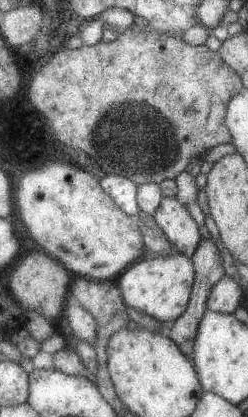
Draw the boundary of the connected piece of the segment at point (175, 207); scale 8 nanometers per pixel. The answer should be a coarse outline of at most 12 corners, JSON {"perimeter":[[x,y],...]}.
{"perimeter":[[164,197],[153,216],[192,259],[202,236],[188,208]]}

